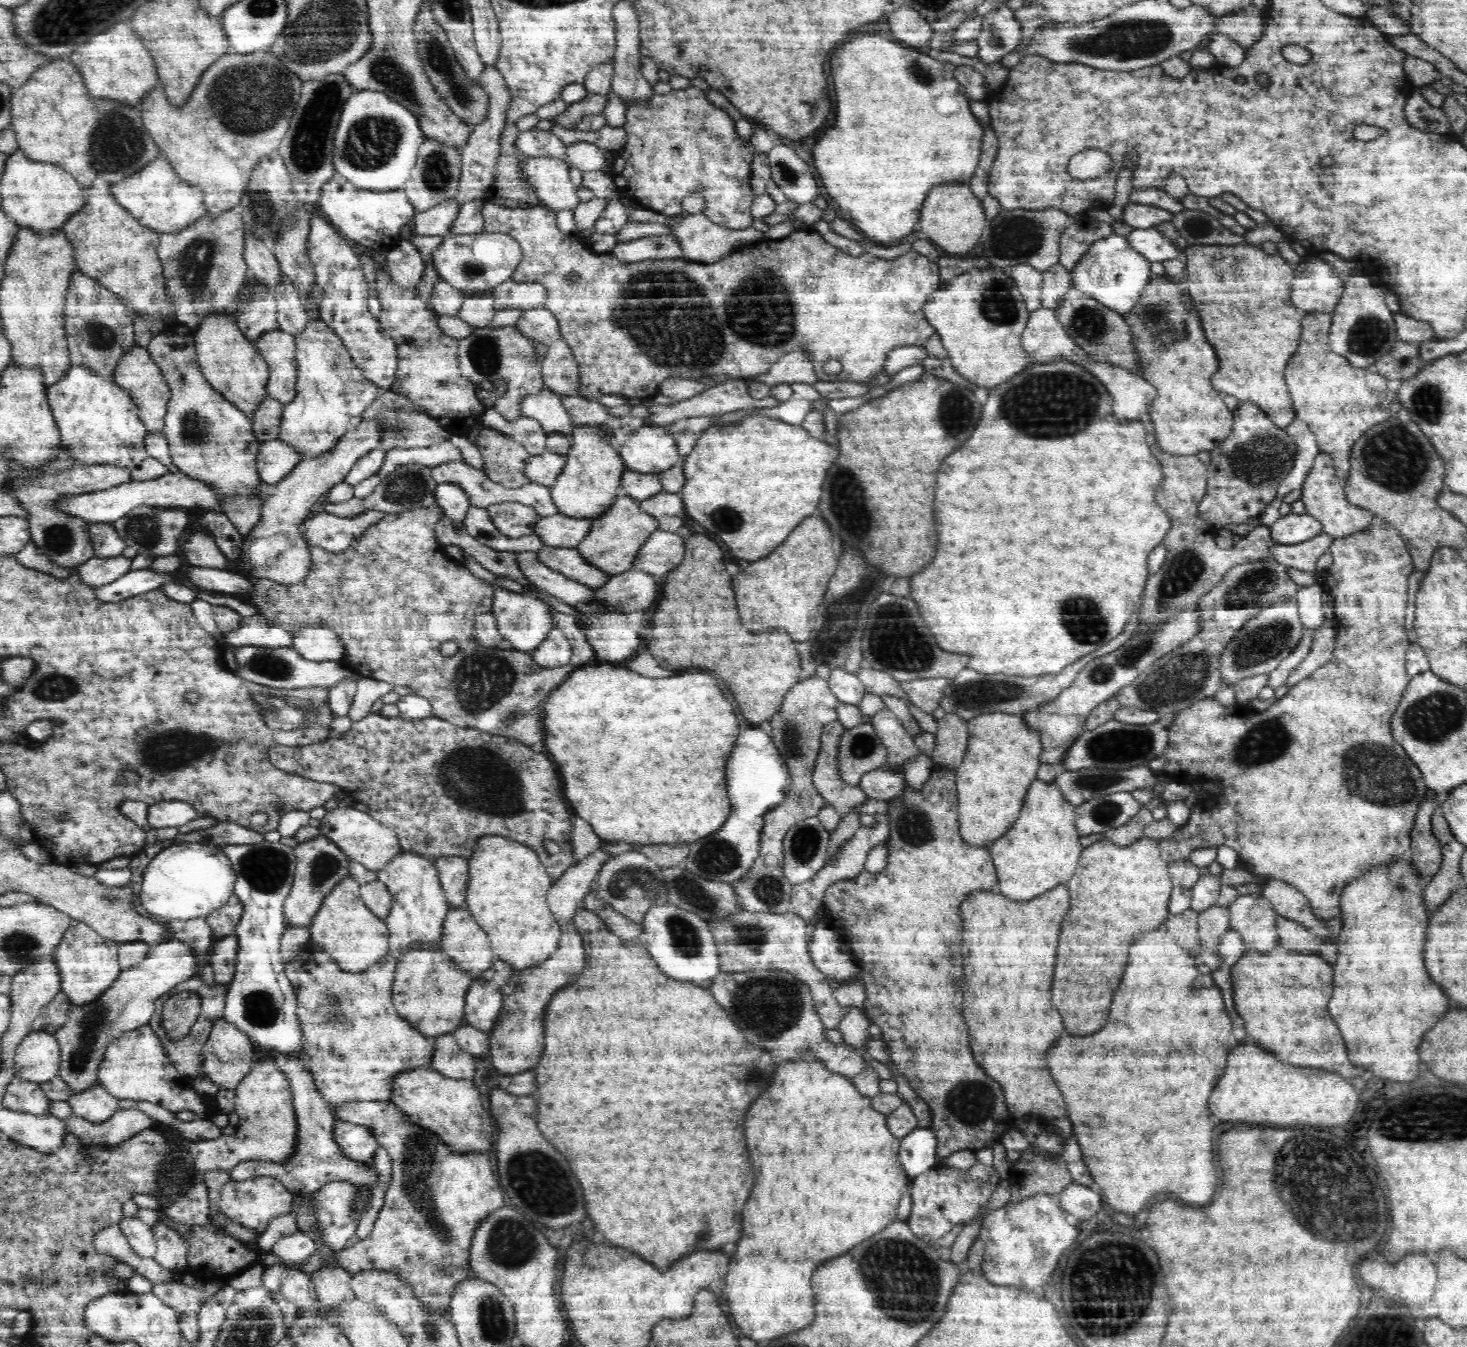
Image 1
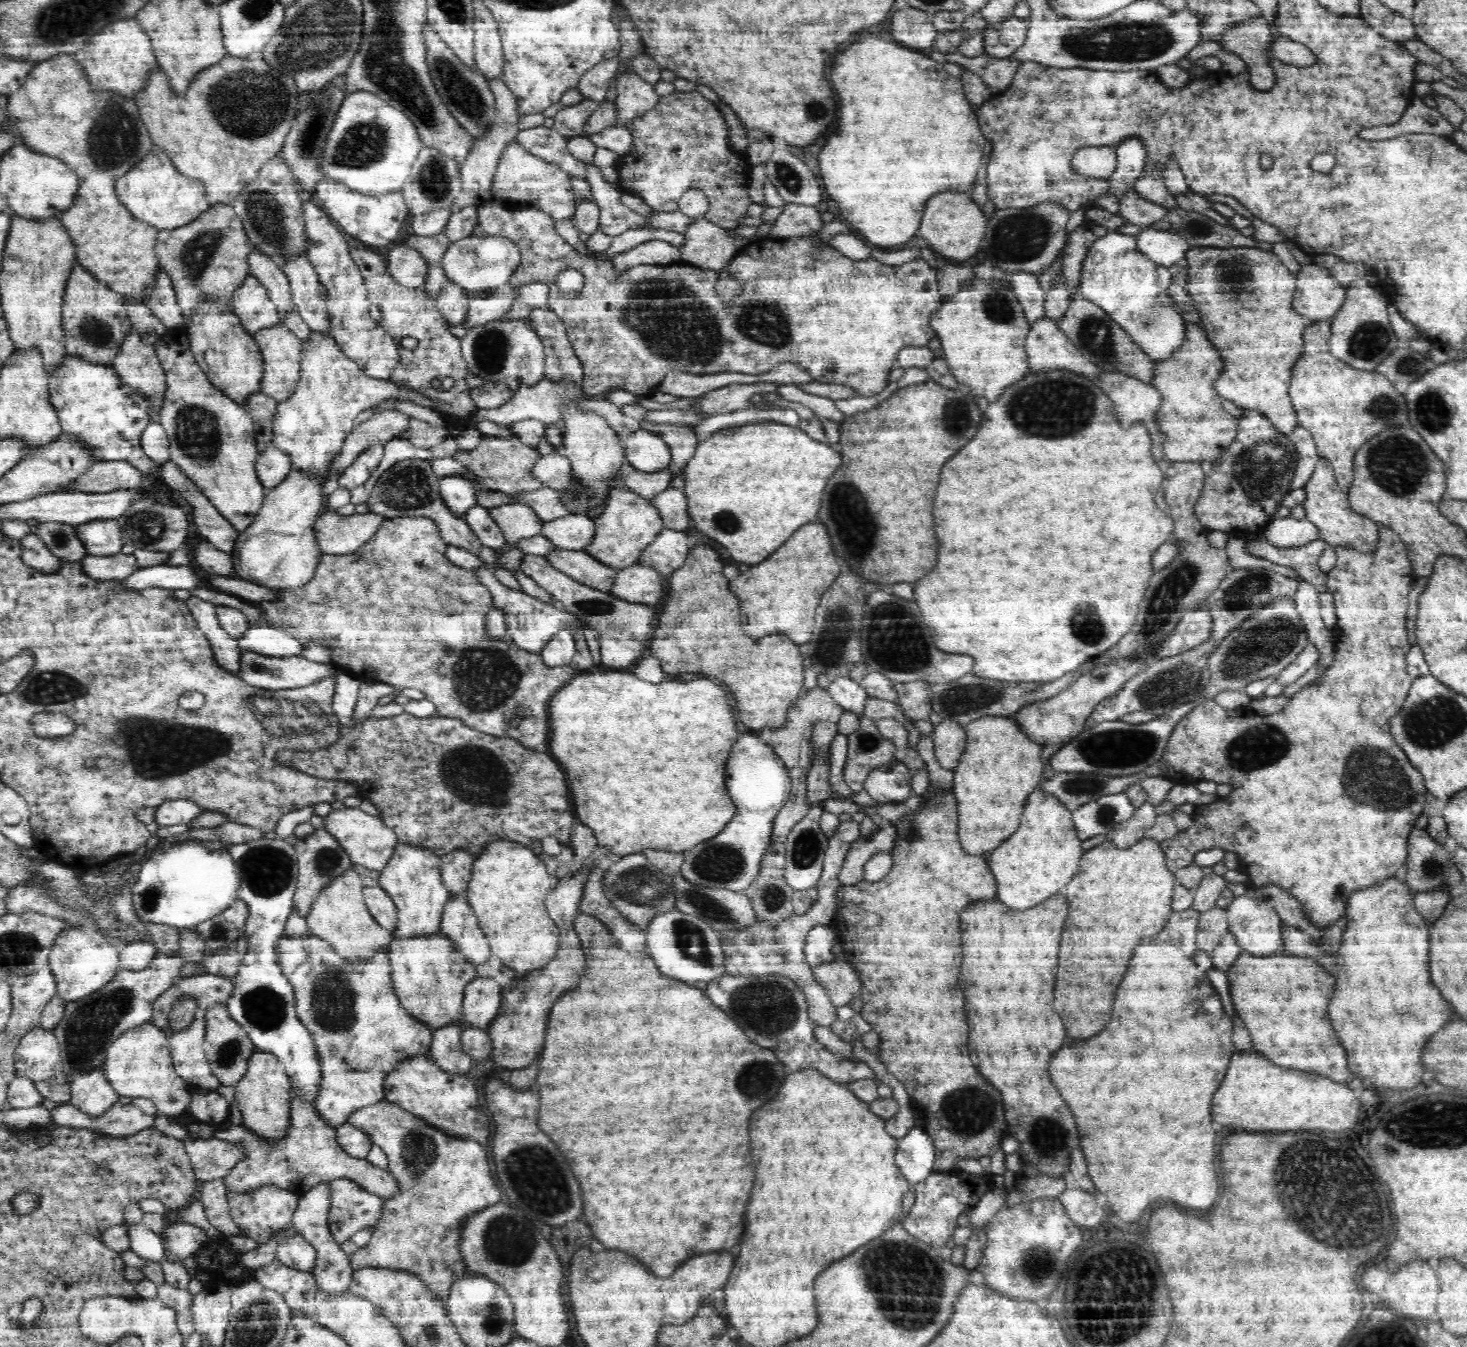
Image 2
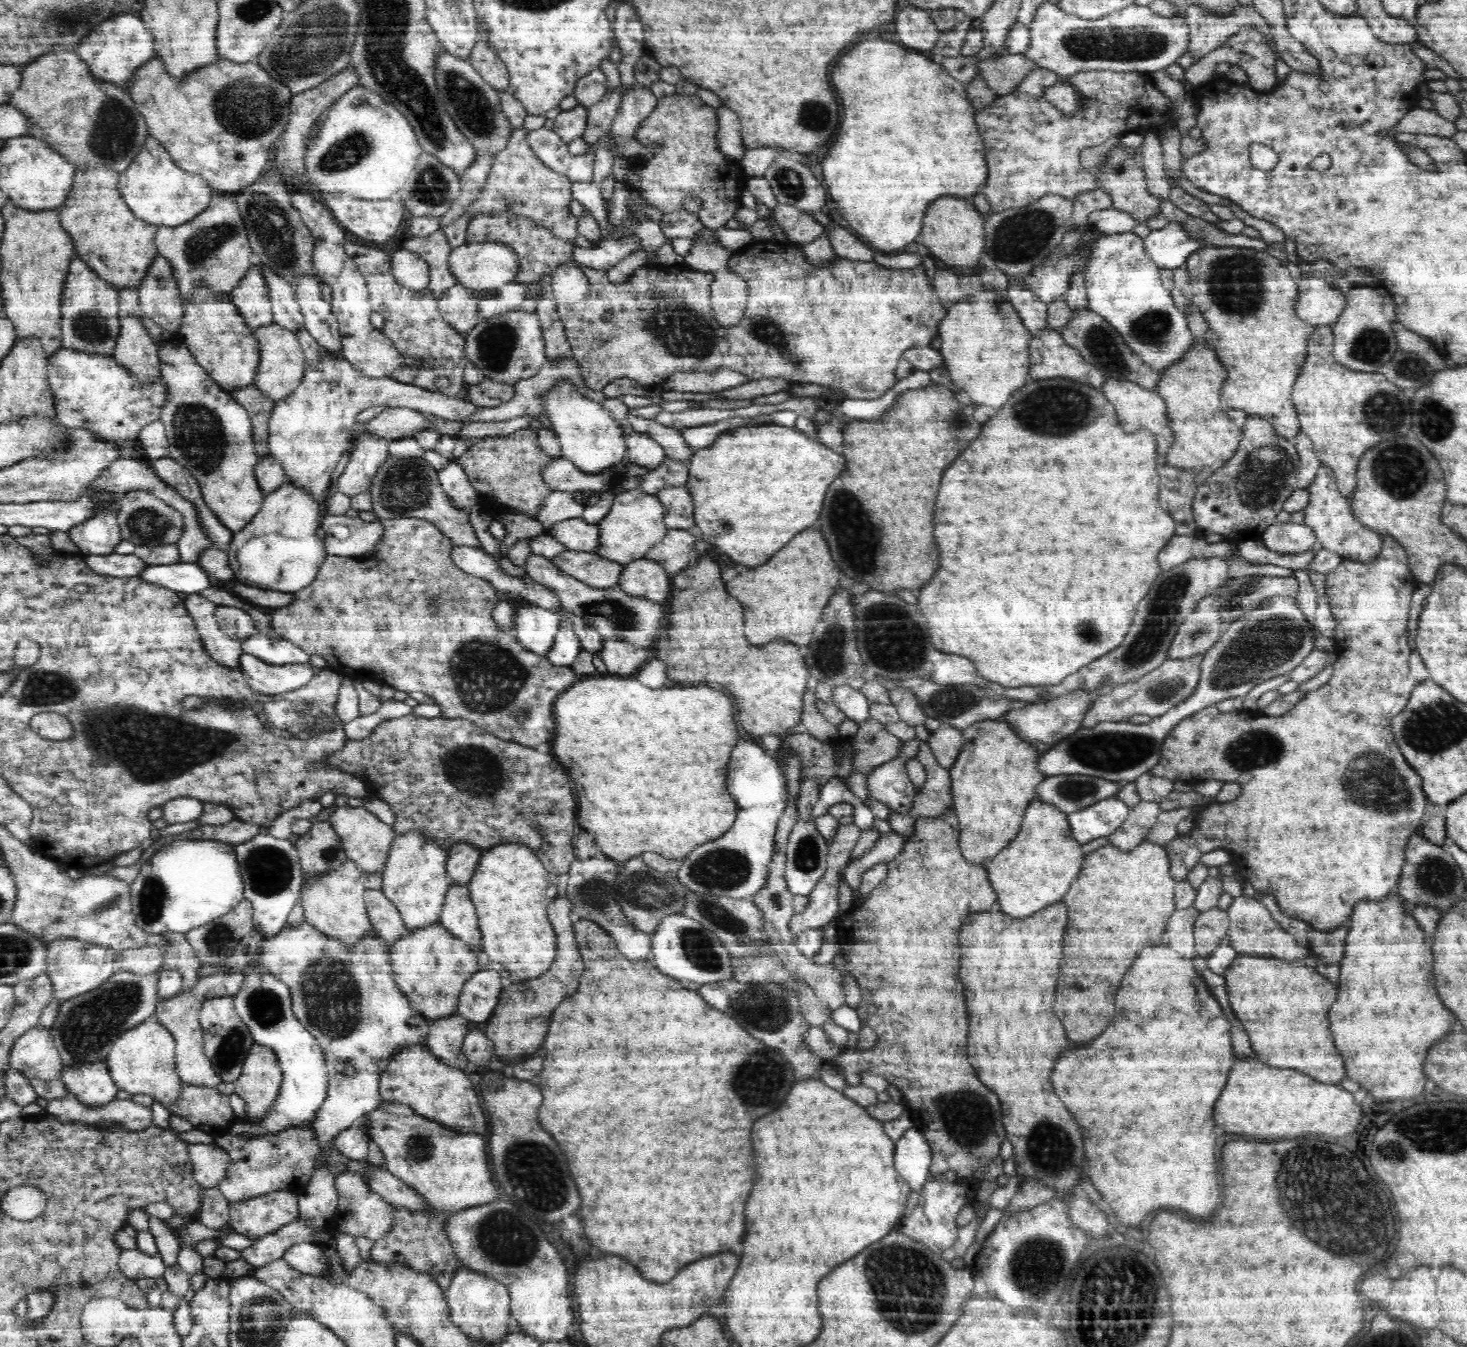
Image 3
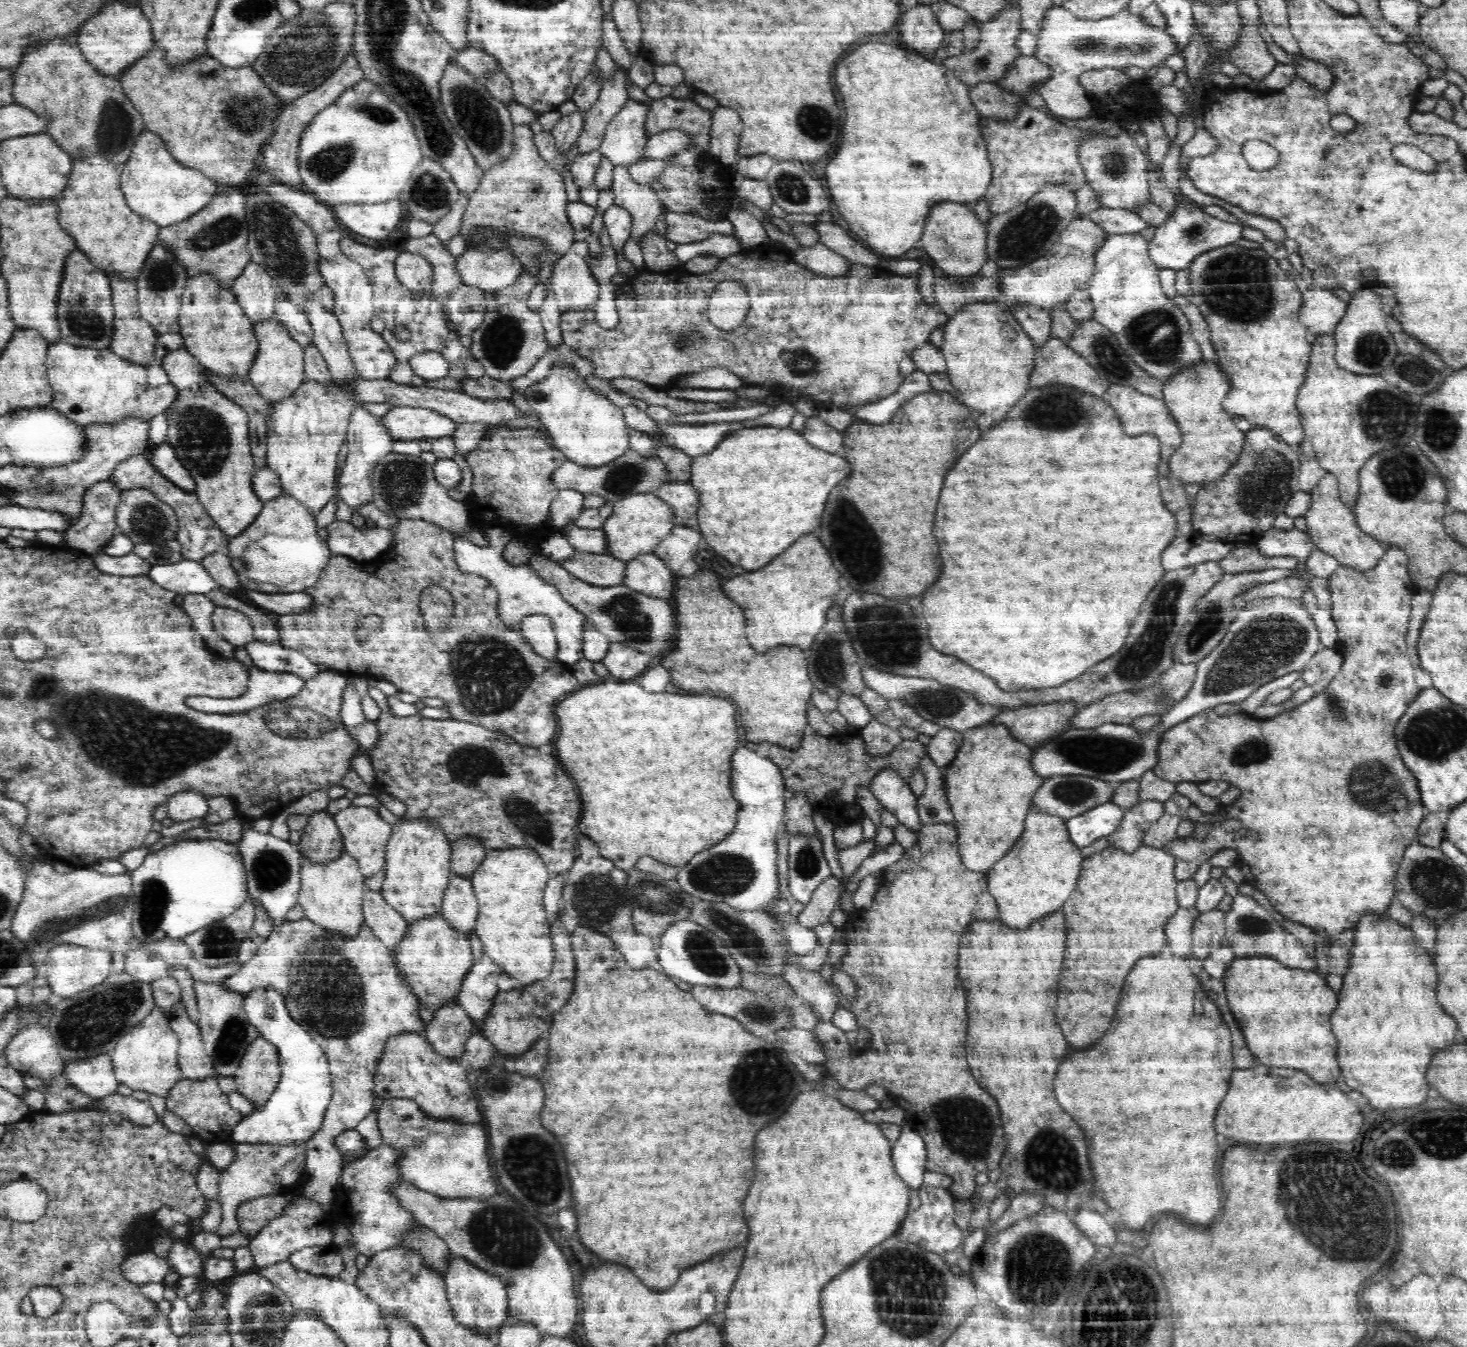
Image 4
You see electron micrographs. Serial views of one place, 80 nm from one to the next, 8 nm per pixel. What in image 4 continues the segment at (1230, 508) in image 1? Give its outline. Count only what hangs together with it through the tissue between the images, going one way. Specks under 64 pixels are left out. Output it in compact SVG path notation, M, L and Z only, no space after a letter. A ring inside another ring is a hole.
M1265 425L1252 426L1250 432L1245 433L1243 450L1239 453L1238 460L1227 469L1222 477L1210 481L1202 487L1195 496L1192 506L1193 528L1202 535L1215 534L1218 540L1224 544L1255 544L1261 536L1272 529L1274 520L1284 513L1288 500L1294 492L1299 490L1299 453L1286 441L1280 440L1279 436Z

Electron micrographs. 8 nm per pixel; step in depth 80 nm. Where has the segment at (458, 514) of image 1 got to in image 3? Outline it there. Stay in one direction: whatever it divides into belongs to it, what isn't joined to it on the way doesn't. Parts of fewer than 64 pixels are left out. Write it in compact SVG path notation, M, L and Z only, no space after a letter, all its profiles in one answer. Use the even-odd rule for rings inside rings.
M456 462L448 463L437 471L437 475L450 501L460 508L470 508L479 501L468 475Z

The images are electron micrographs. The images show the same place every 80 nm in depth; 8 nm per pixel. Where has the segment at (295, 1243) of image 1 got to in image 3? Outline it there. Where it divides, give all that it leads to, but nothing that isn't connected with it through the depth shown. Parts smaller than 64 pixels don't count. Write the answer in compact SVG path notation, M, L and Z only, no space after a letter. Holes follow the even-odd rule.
M299 1241L284 1252L282 1259L292 1268L318 1277L326 1276L328 1255L326 1251L314 1243Z

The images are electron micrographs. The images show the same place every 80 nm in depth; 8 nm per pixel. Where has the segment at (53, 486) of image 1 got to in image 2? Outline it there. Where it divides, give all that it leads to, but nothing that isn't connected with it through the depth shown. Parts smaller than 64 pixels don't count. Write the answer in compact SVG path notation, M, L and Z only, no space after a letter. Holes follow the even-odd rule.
M104 461L92 464L80 473L67 490L80 492L110 492L112 490L128 490L130 488L149 488L159 481L152 476L143 478L140 470L130 466L130 463L119 461ZM38 522L33 532L38 534L49 550L60 561L80 562L90 555L77 537L77 525L59 522Z

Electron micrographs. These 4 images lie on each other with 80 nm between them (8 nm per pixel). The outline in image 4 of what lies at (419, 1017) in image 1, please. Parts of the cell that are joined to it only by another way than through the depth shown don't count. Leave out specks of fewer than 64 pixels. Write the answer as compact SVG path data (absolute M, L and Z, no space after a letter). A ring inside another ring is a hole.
M438 913L432 918L422 919L409 924L406 934L394 950L396 966L405 975L403 986L409 988L411 994L418 998L419 1004L437 1012L454 1004L457 992L476 959L472 957L467 935L459 934Z

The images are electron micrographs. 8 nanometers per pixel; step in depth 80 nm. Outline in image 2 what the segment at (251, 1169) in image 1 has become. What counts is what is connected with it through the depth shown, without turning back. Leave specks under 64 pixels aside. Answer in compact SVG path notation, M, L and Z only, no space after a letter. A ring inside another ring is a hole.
M295 1095L293 1100L290 1110L290 1122L293 1126L288 1131L288 1136L276 1146L257 1138L242 1125L232 1125L228 1130L217 1130L213 1134L213 1138L218 1140L228 1140L232 1143L242 1141L246 1145L246 1158L236 1163L223 1179L226 1193L230 1190L234 1193L246 1193L247 1190L254 1190L258 1186L277 1185L278 1188L292 1192L300 1198L316 1184L328 1184L330 1181L342 1178L352 1180L365 1192L376 1195L382 1200L390 1196L390 1192L394 1192L394 1176L389 1169L374 1166L367 1159L354 1158L338 1144L337 1131L330 1122L322 1121L322 1117L318 1115L317 1102L301 1100L298 1095Z

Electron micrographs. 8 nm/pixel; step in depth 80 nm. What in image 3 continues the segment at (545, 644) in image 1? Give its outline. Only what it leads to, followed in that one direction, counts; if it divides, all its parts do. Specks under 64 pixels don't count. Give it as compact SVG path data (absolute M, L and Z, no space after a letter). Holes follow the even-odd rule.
M562 619L561 621L554 644L551 645L550 652L547 652L546 658L554 665L570 666L578 658L583 646L578 635L573 630L571 622L568 619Z

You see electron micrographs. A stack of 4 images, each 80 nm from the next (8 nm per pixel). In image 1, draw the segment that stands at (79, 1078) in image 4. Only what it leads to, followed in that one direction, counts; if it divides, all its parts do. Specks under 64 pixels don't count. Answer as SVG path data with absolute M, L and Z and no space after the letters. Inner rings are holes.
M94 1084L88 1091L72 1095L67 1103L73 1115L79 1119L88 1120L90 1123L102 1123L110 1120L118 1110L119 1099L111 1096L103 1085Z

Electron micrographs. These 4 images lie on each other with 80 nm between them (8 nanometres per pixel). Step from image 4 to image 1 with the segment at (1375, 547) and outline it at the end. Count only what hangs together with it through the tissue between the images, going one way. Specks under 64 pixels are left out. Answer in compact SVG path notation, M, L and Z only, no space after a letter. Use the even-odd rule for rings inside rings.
M1319 452L1315 457L1314 466L1309 470L1308 476L1302 485L1302 498L1306 512L1320 521L1322 533L1328 533L1332 538L1338 539L1350 536L1354 532L1362 532L1370 528L1370 522L1374 518L1373 512L1359 509L1357 505L1350 504L1344 492L1346 481L1337 476L1334 470L1333 460L1329 454Z

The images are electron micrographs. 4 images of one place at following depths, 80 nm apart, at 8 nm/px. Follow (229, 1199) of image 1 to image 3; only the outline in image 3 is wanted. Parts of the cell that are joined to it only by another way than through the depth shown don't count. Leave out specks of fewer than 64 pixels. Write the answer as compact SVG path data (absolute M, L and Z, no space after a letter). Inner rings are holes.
M275 1191L248 1200L229 1203L233 1232L261 1239L298 1217L299 1196L289 1191Z

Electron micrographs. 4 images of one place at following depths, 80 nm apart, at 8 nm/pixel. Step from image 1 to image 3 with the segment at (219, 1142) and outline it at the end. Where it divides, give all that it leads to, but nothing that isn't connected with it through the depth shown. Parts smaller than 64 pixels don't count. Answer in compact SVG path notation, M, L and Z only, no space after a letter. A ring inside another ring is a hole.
M254 1044L242 1074L235 1085L235 1094L246 1104L247 1119L252 1124L260 1124L274 1106L274 1099L281 1095L284 1076L275 1053ZM190 1143L187 1145L193 1176L202 1189L216 1189L218 1182L226 1176L229 1166L229 1152L213 1143Z

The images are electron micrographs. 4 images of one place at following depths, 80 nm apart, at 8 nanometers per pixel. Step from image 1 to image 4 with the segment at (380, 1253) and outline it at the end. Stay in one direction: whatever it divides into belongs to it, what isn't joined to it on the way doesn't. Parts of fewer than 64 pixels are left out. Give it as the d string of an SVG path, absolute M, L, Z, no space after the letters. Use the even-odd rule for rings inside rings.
M386 1099L376 1117L382 1144L397 1156L395 1170L414 1187L446 1199L484 1200L498 1194L484 1128L431 1118L410 1099ZM414 1221L392 1249L414 1252L421 1258L421 1266L438 1271L442 1276L452 1262L452 1254L445 1241L420 1221Z

